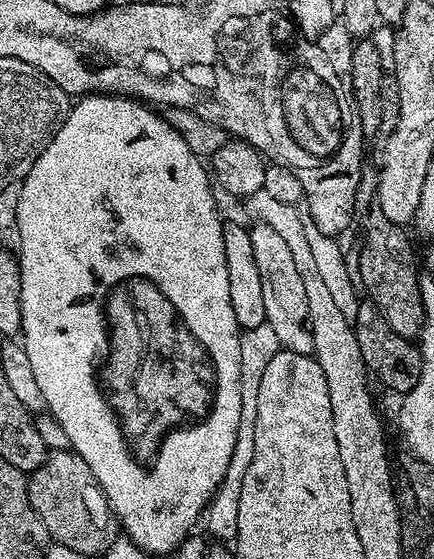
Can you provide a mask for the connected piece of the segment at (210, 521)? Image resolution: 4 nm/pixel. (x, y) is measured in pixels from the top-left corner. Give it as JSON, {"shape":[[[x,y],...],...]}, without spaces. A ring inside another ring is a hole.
{"shape":[[[267,322],[257,325],[257,329],[243,331],[239,340],[241,341],[241,425],[237,429],[237,445],[233,445],[233,457],[229,457],[229,469],[225,469],[225,477],[205,512],[208,531],[206,534],[215,541],[234,541],[237,537],[237,508],[241,506],[241,484],[245,482],[245,472],[253,461],[253,437],[257,425],[257,389],[261,385],[261,376],[265,374],[269,361],[273,361],[273,357],[281,350],[277,333],[273,333]]]}

